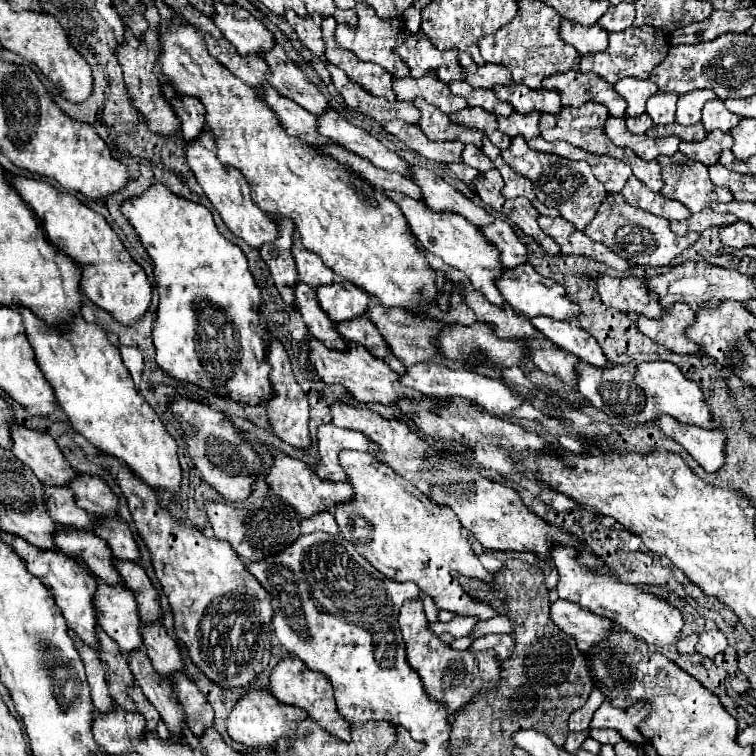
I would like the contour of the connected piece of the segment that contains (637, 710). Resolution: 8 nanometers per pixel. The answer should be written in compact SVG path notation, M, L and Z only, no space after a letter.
M638 700L630 708L622 710L616 706L610 706L610 702L604 702L596 712L590 722L590 728L614 728L622 734L624 740L632 744L648 744L650 740L638 730L640 722L650 714L650 702Z

